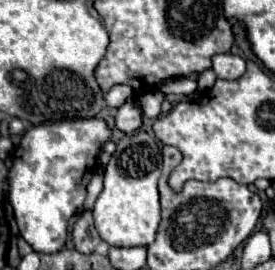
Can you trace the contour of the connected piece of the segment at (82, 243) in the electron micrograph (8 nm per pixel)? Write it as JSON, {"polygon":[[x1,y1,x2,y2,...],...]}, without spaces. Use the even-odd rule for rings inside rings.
{"polygon":[[91,210,83,212,79,216,79,220,75,222,73,230,71,230,71,242,75,246,75,250,83,252,83,254,91,254,95,250,95,246,101,242,95,226,93,226,93,216]]}

